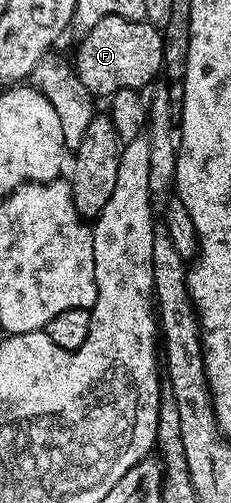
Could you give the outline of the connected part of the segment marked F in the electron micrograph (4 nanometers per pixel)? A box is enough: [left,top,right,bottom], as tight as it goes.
[73,16,163,98]

